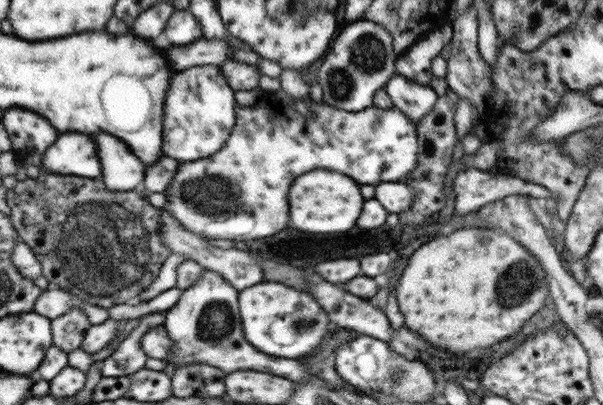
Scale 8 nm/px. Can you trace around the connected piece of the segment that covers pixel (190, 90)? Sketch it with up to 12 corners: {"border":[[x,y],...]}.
{"border":[[214,65],[177,72],[164,153],[195,161],[220,151],[235,98]]}

